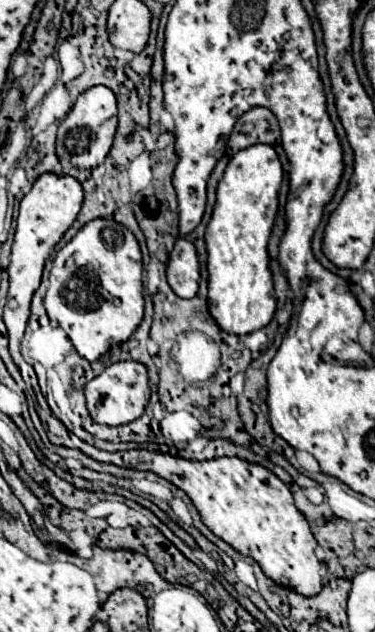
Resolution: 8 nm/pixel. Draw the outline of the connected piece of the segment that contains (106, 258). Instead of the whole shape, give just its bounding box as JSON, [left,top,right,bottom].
[44,218,144,360]

